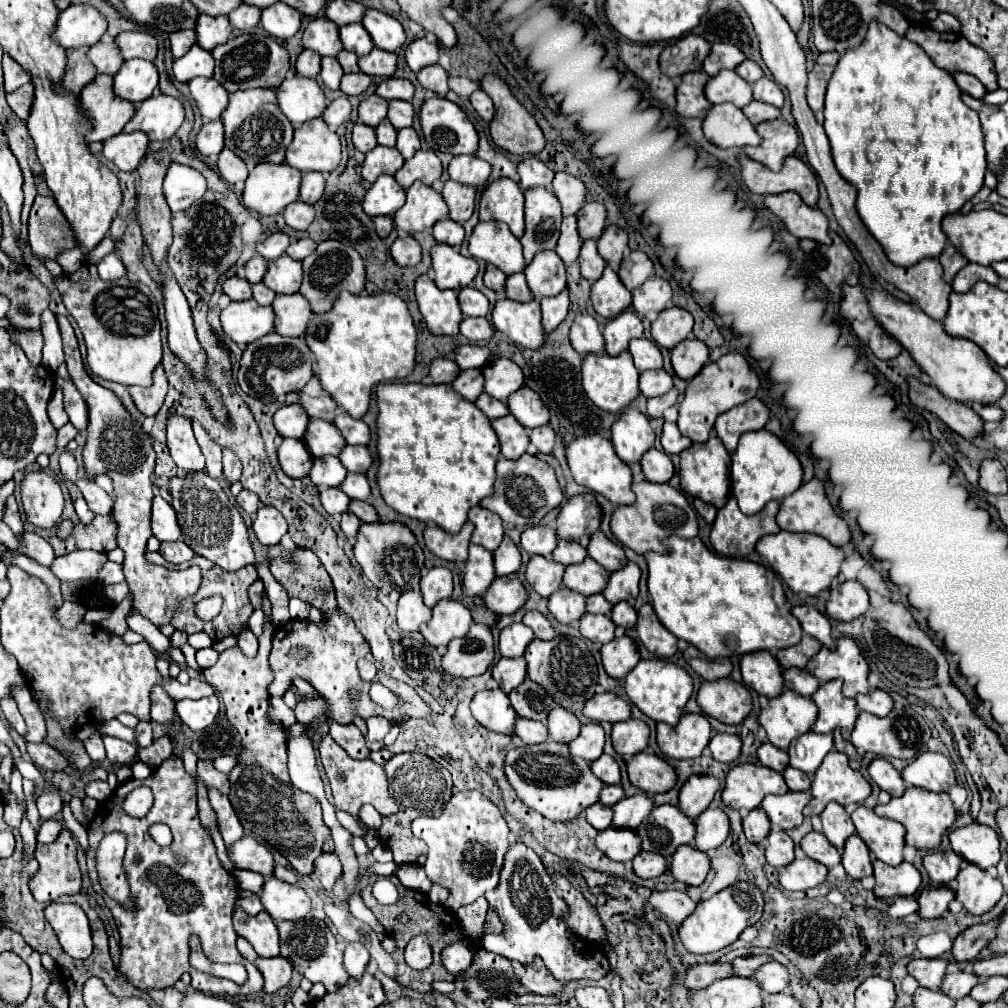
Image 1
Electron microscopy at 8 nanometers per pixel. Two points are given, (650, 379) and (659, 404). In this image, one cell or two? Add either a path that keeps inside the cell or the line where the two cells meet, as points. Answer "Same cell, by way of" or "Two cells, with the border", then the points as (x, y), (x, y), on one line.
Two cells, with the border (648, 398), (653, 398), (656, 396), (661, 396), (662, 394), (666, 394), (666, 392), (668, 392), (668, 390), (671, 390), (673, 387)

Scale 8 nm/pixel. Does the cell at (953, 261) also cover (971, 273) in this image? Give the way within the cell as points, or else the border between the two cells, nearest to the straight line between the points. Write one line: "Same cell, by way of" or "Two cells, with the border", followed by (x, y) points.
Two cells, with the border (951, 283), (954, 279), (954, 276), (956, 276), (956, 274), (962, 268), (964, 268), (966, 264), (969, 263)

